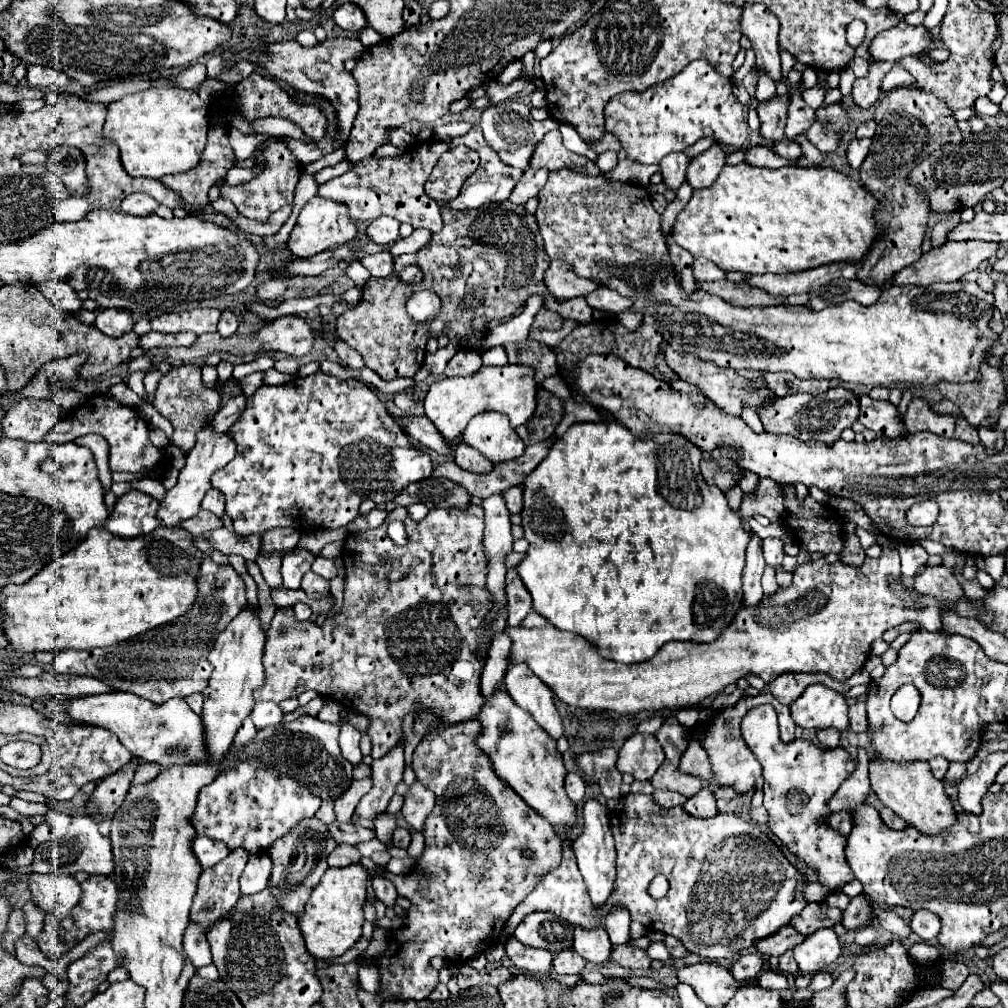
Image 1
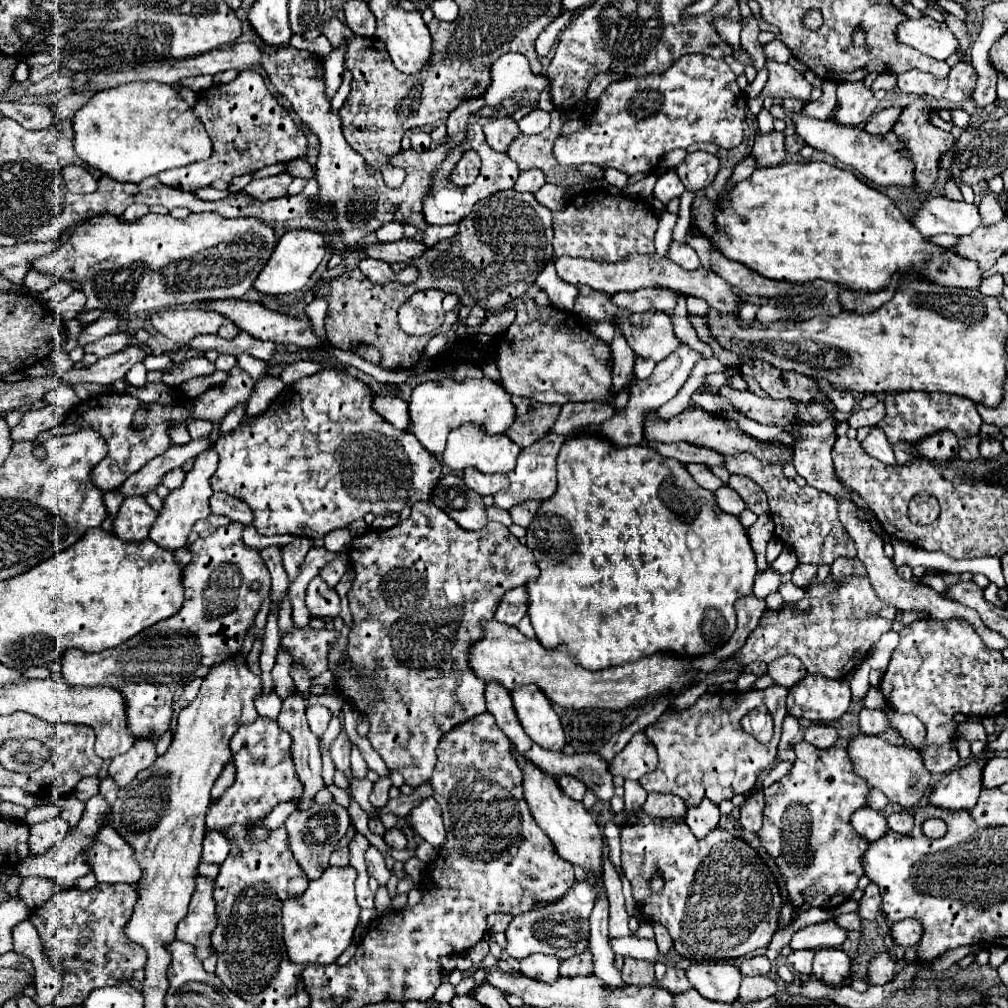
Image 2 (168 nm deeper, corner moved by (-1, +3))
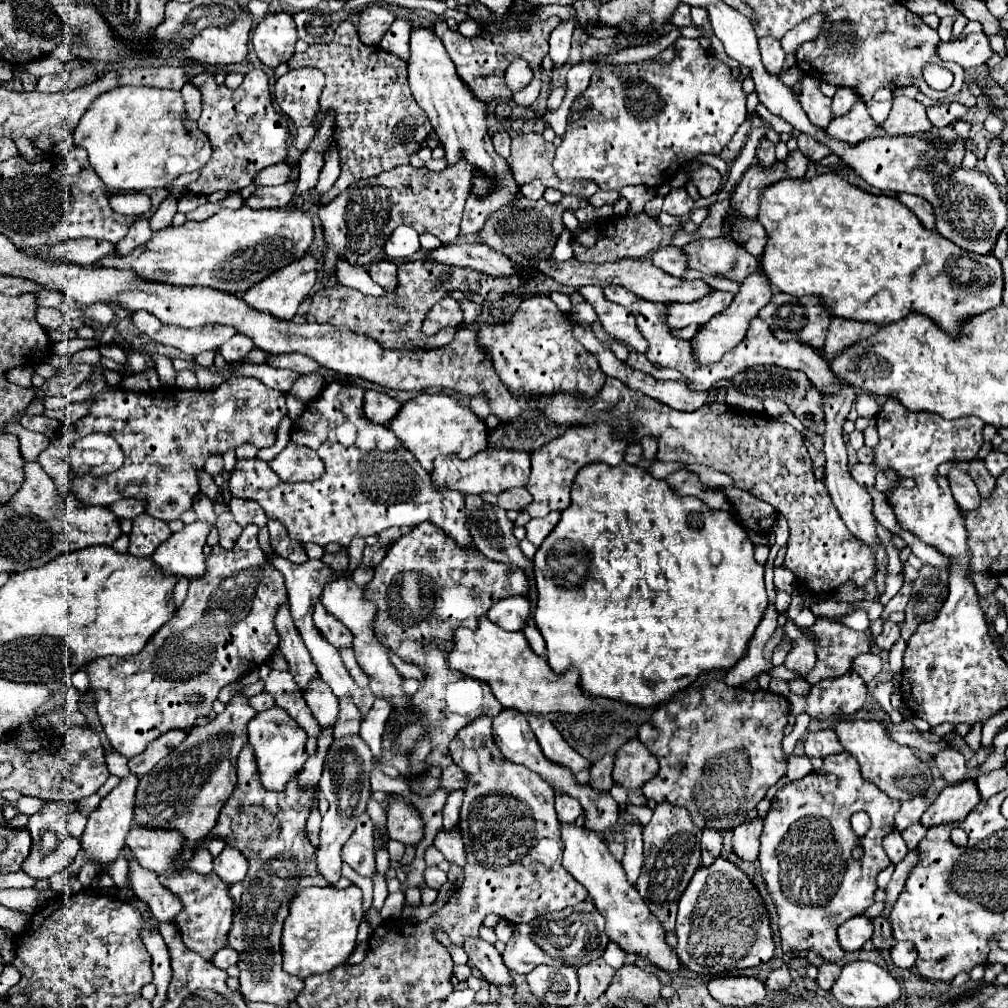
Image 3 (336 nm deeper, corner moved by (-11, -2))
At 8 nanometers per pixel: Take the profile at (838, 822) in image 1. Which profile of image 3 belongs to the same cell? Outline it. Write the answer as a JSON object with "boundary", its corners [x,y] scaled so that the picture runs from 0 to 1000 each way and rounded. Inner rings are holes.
{"boundary":[[[885,823],[885,827],[881,827],[881,831],[877,831],[875,839],[877,839],[881,851],[885,853],[885,857],[891,857],[901,847],[901,841],[899,841],[899,837],[897,837],[891,823]]]}

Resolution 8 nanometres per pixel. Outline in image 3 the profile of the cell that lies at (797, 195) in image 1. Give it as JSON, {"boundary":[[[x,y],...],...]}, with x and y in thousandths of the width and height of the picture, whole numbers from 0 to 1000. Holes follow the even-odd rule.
{"boundary":[[[827,171],[821,173],[810,173],[804,179],[796,177],[796,179],[774,179],[768,181],[766,185],[756,188],[756,196],[754,196],[754,208],[752,208],[752,220],[758,224],[762,240],[758,244],[758,250],[754,254],[754,262],[758,272],[762,274],[764,282],[768,286],[772,286],[774,290],[786,292],[786,294],[800,294],[800,292],[810,292],[815,296],[815,300],[821,304],[825,313],[835,313],[835,315],[845,315],[845,317],[853,317],[853,319],[869,319],[869,321],[881,321],[887,317],[897,315],[903,308],[919,312],[921,315],[925,315],[935,327],[940,327],[940,331],[948,333],[950,331],[950,323],[952,319],[956,319],[958,315],[966,313],[966,312],[974,312],[982,306],[988,306],[994,300],[994,286],[996,286],[996,274],[994,274],[994,264],[992,258],[988,254],[972,254],[972,252],[964,252],[964,250],[956,250],[954,246],[950,246],[946,240],[940,240],[938,236],[935,236],[933,232],[929,232],[929,228],[917,228],[917,224],[913,222],[913,218],[891,198],[885,194],[871,194],[871,192],[863,192],[847,183],[843,183],[841,179],[833,177]]]}

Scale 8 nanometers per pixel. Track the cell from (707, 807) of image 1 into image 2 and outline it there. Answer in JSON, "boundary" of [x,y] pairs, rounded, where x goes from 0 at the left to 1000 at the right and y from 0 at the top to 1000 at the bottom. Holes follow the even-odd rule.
{"boundary":[[[696,795],[692,801],[681,805],[679,814],[681,814],[681,818],[685,820],[685,824],[687,824],[692,832],[696,832],[696,830],[700,830],[706,822],[712,820],[714,803],[712,803],[712,799],[708,799],[706,795]]]}

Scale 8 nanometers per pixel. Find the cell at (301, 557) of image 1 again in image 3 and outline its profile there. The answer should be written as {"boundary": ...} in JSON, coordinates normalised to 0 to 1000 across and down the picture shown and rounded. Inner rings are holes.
{"boundary":[[[268,516],[266,518],[266,526],[268,526],[268,540],[272,544],[274,550],[278,550],[280,554],[292,558],[292,560],[300,560],[306,556],[302,544],[298,542],[298,538],[292,538],[284,532],[284,526],[278,518],[272,518]]]}

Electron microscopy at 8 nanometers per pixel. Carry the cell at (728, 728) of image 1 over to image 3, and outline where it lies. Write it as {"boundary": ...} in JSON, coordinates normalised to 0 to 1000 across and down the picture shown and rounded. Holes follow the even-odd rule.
{"boundary":[[[708,675],[708,677],[702,677],[700,679],[700,683],[698,685],[692,685],[692,687],[673,687],[671,690],[669,690],[669,694],[663,694],[663,696],[659,696],[653,704],[649,704],[649,708],[647,708],[647,712],[641,716],[641,718],[637,718],[635,720],[635,724],[633,724],[633,732],[635,732],[635,736],[639,736],[639,740],[653,752],[653,756],[655,756],[655,766],[645,774],[645,776],[641,776],[641,780],[637,782],[637,786],[639,786],[639,790],[641,792],[647,792],[647,794],[651,794],[651,796],[665,796],[665,798],[669,798],[669,800],[679,800],[683,806],[685,806],[685,810],[687,810],[687,815],[692,819],[692,821],[728,821],[728,819],[732,819],[732,817],[736,817],[738,813],[740,813],[740,808],[746,804],[746,802],[750,802],[750,798],[758,792],[758,788],[760,788],[760,784],[764,782],[764,780],[768,780],[778,768],[780,768],[780,750],[778,750],[778,746],[776,746],[776,724],[778,724],[778,720],[782,718],[782,708],[784,708],[784,698],[782,698],[782,694],[778,692],[778,690],[774,690],[774,688],[768,688],[768,687],[764,687],[764,685],[750,685],[750,687],[742,687],[742,685],[738,685],[738,683],[722,683],[720,679],[718,679],[718,675]]]}

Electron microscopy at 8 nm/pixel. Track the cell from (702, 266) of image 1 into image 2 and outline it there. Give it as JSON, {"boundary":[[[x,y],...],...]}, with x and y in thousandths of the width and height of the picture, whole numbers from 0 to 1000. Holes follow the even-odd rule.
{"boundary":[[[667,239],[665,247],[663,247],[663,257],[673,261],[677,267],[692,267],[694,265],[694,257],[692,257],[690,249],[687,245],[671,241],[671,239]]]}

